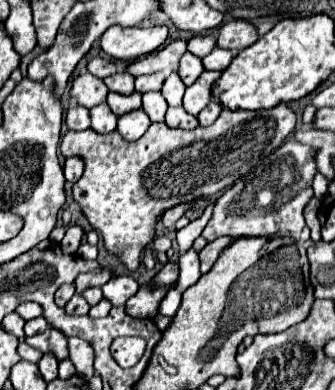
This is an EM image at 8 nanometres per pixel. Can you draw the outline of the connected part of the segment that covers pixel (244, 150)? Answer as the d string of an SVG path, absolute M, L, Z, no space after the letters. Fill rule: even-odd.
M282 102L270 110L228 110L224 108L220 118L212 126L198 126L194 130L170 128L166 124L150 124L146 134L136 142L124 140L116 130L108 134L100 134L92 128L82 132L68 130L62 138L60 150L72 150L74 156L84 158L84 174L74 184L74 200L80 204L84 216L94 226L94 230L102 236L104 246L110 254L118 256L118 260L128 270L138 270L144 248L154 238L154 228L158 218L172 206L196 200L200 196L210 196L220 192L222 188L234 184L242 176L246 176L260 160L272 154L294 130L296 114Z

